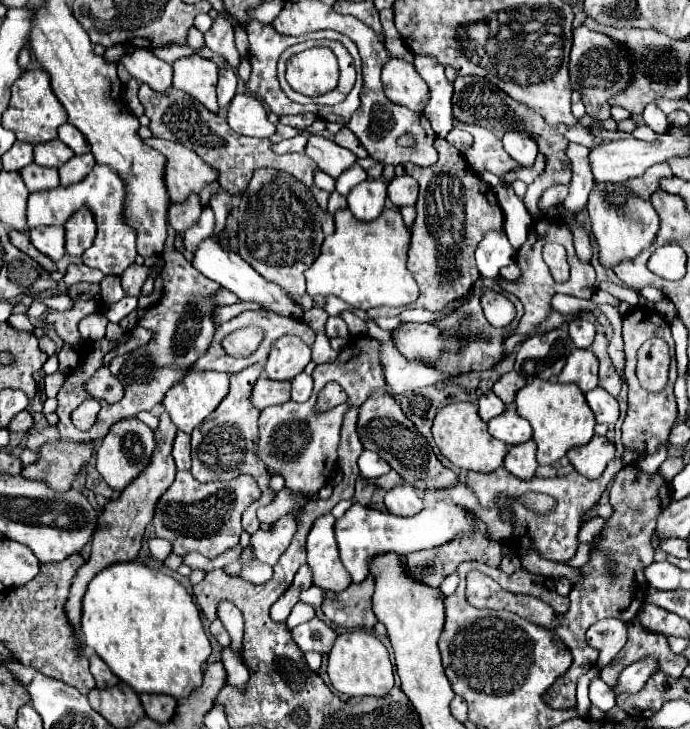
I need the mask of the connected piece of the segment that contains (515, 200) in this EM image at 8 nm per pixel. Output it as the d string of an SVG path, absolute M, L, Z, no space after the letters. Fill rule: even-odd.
M501 182L493 190L503 215L505 215L505 233L509 237L509 243L515 251L519 251L523 241L527 239L533 219L527 213L523 201L517 197L510 185Z

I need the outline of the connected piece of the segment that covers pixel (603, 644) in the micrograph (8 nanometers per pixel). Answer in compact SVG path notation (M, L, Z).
M603 619L589 627L587 643L599 651L597 667L603 669L623 649L627 641L627 625L619 619Z

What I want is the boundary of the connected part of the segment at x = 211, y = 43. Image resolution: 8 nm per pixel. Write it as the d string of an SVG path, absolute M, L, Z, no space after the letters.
M217 17L217 21L213 21L213 27L205 33L205 47L209 47L217 55L223 55L233 71L239 69L241 55L235 49L233 25L227 19Z

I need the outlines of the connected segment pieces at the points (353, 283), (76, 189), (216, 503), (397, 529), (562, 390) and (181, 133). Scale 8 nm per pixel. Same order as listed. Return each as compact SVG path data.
M349 209L335 213L335 233L323 241L321 255L305 271L309 295L337 295L363 311L371 307L405 307L415 303L419 287L407 269L411 233L397 209L385 209L375 221L359 221Z
M95 165L93 171L77 185L47 189L39 193L29 193L27 199L27 231L39 225L65 225L71 213L79 207L89 205L95 223L99 227L95 243L83 253L83 263L89 267L101 269L105 275L121 275L129 265L133 265L137 251L135 251L135 231L123 219L123 205L125 205L125 185L119 173L115 173L109 165Z
M179 471L173 485L163 493L155 507L153 527L157 537L167 539L173 545L173 553L183 557L191 551L199 551L201 555L215 559L239 545L241 515L245 507L259 497L261 489L251 475L239 475L231 481L199 483L189 471Z
M439 499L433 505L427 505L421 513L413 517L397 517L391 513L383 513L365 505L355 503L335 525L335 537L341 553L341 561L345 569L351 573L353 583L361 583L369 575L369 563L373 557L383 553L407 555L413 551L433 549L445 543L451 543L459 535L467 535L477 529L483 537L489 539L487 525L479 517L469 517L465 509L455 505L451 499Z
M535 379L533 383L519 389L517 411L525 417L533 427L533 441L537 443L537 463L553 465L557 463L571 447L589 443L595 435L595 416L589 409L583 391L577 385L563 385L557 381Z
M141 85L139 87L139 101L145 109L145 115L151 119L151 123L149 123L151 133L155 137L169 139L169 141L175 141L175 143L181 143L181 145L193 149L207 165L211 165L219 173L219 183L225 191L229 191L229 193L243 191L247 187L247 181L251 181L251 175L255 169L273 167L273 169L285 171L285 173L293 175L295 179L303 181L311 189L319 207L323 211L327 211L327 201L329 201L331 193L327 193L323 189L315 189L315 183L313 183L315 165L307 155L299 155L299 153L275 155L271 151L269 139L253 139L253 137L243 137L243 135L233 133L233 129L227 125L225 117L211 113L197 99L193 99L191 95L187 95L179 89L173 89L173 87L169 87L163 93L157 93L151 87Z

